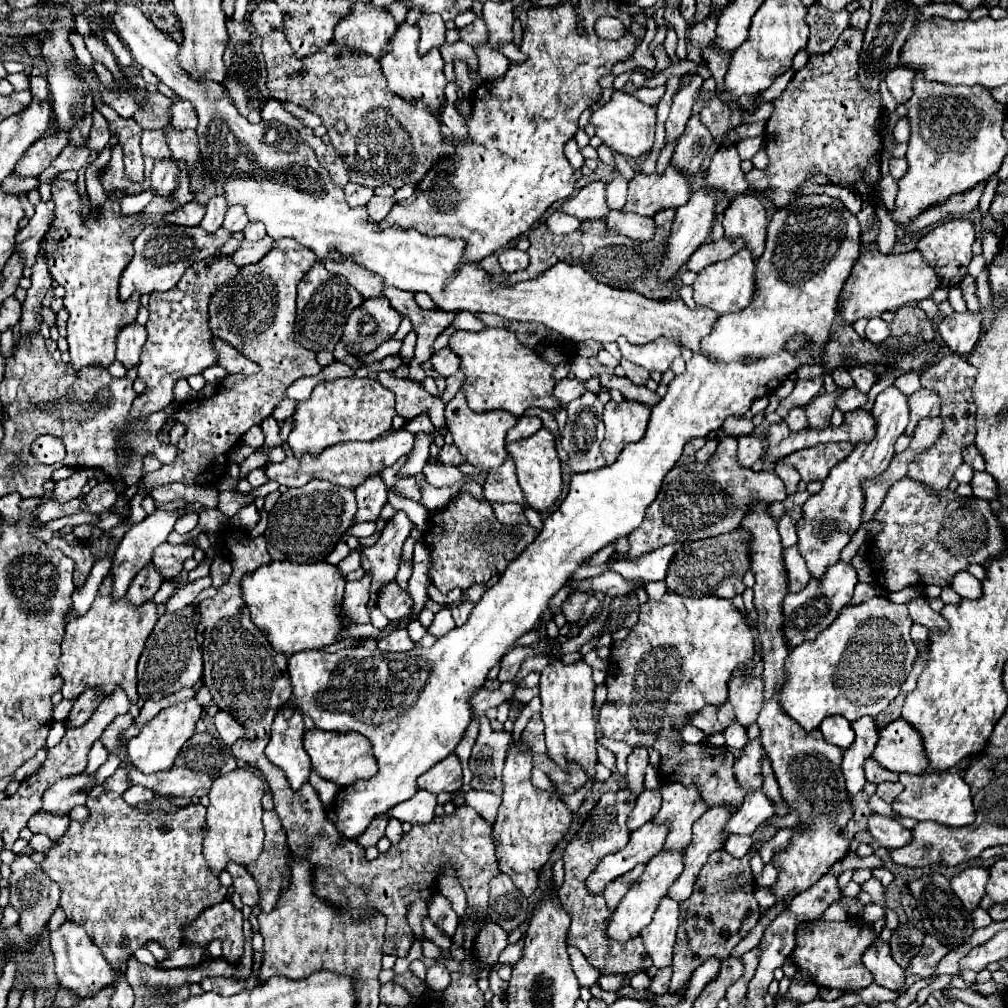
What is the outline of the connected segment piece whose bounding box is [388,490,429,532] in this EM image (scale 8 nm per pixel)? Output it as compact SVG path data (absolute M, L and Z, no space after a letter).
M388 490L388 501L397 511L404 511L419 531L425 531L429 515L429 512L425 507L410 499L401 498L390 490Z

